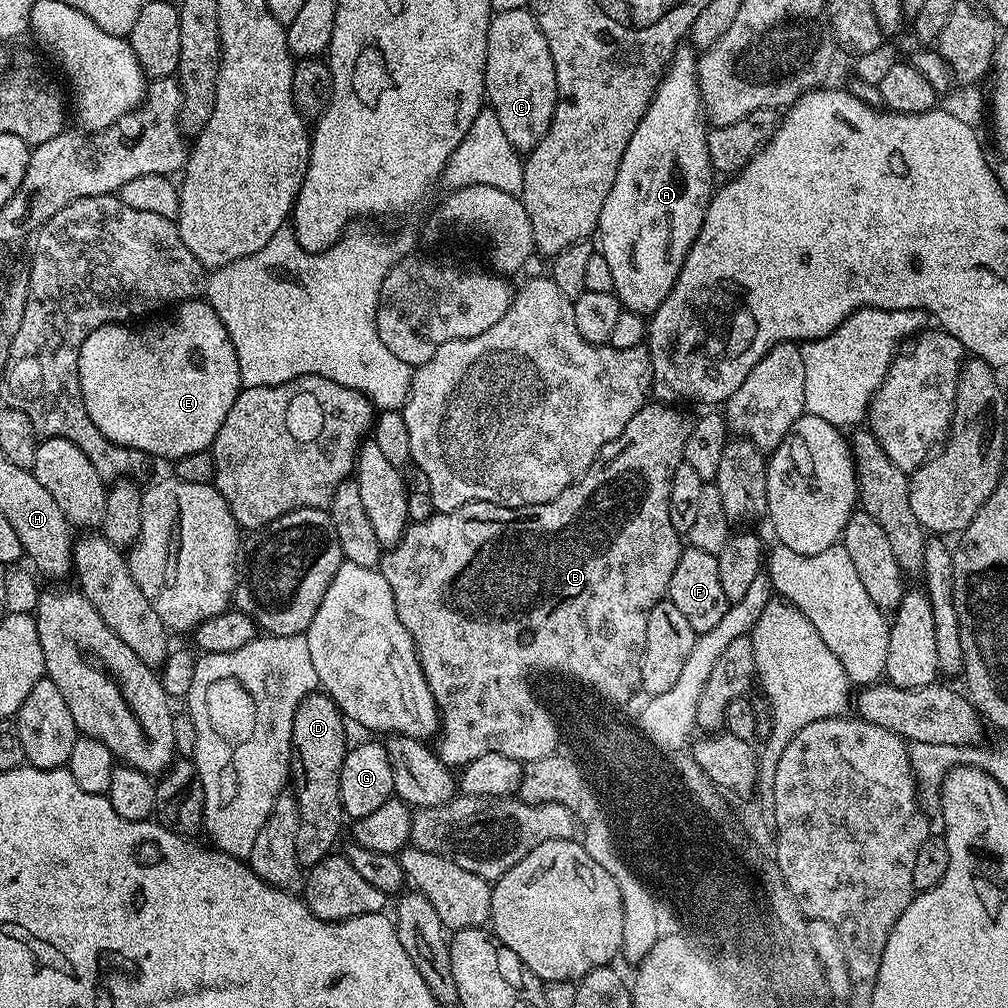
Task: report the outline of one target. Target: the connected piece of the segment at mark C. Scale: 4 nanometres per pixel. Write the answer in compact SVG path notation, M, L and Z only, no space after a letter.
M528 8L496 12L486 42L484 94L498 114L510 146L521 154L532 152L546 138L556 109L554 58L535 15Z

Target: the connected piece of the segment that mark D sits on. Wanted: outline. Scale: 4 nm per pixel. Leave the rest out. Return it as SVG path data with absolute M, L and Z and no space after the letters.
M317 690L304 697L294 714L292 727L292 759L290 761L290 791L296 798L300 829L296 839L298 862L305 869L322 862L333 851L340 823L346 820L340 797L342 762L348 753L350 739L344 733L346 717L331 698Z

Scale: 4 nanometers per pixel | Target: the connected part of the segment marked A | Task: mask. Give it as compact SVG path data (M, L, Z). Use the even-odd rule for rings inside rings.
M681 46L672 53L672 62L661 78L646 114L642 114L642 122L638 122L634 138L630 138L630 146L626 146L626 154L622 154L618 178L614 178L614 186L610 186L606 202L602 202L598 250L606 258L614 277L612 291L627 311L637 312L645 318L651 317L658 306L666 302L670 290L674 290L674 282L678 282L686 254L702 230L708 203L712 201L714 169L708 153L710 128L696 77L697 63L697 53L691 47Z

